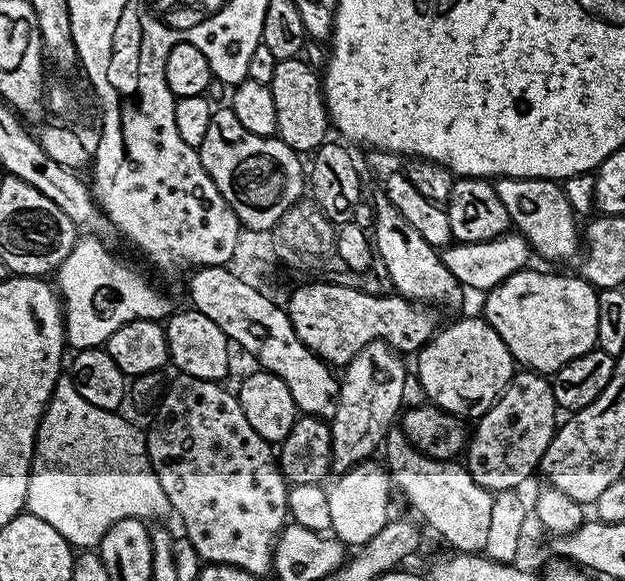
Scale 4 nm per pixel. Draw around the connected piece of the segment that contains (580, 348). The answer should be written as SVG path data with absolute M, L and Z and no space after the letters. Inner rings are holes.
M525 270L510 274L497 288L491 288L483 297L483 319L506 342L513 361L525 369L541 374L557 372L566 362L586 354L597 347L598 334L598 292L579 275L555 276L552 272Z

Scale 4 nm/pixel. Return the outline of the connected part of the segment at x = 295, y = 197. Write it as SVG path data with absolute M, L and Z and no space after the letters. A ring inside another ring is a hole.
M231 107L213 111L206 136L198 147L200 161L214 186L226 198L230 210L249 233L267 232L306 192L306 168L300 165L301 153L276 136L250 134Z

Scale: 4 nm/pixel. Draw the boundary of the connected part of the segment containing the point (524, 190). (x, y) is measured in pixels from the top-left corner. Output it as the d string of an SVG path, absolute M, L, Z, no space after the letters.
M499 177L495 181L498 198L506 206L512 219L511 227L528 241L529 249L544 260L568 260L582 248L582 232L576 221L578 216L564 195L563 187L554 180Z

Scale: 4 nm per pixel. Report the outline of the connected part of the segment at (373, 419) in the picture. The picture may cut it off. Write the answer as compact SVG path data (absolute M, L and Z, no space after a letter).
M384 340L370 342L353 360L343 369L344 376L339 377L340 393L338 394L338 408L330 420L332 430L332 472L339 474L349 472L359 464L371 461L372 456L381 451L387 438L387 432L391 430L397 418L401 415L400 403L404 400L404 387L410 380L410 372L404 369L405 357L393 350Z

